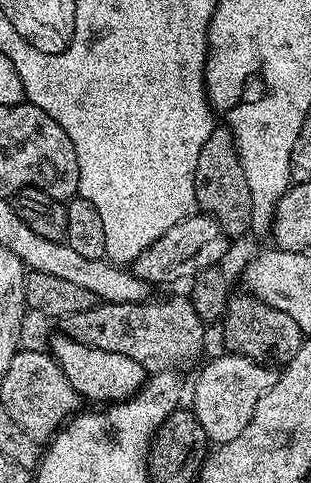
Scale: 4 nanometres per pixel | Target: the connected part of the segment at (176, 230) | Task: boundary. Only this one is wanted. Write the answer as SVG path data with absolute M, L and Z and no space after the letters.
M195 212L189 218L180 220L180 224L172 224L172 228L168 228L168 232L160 236L160 240L148 244L148 248L144 248L140 256L136 256L132 273L140 280L149 282L154 288L164 285L165 282L185 283L204 268L219 265L226 254L226 242L228 236L215 218Z

